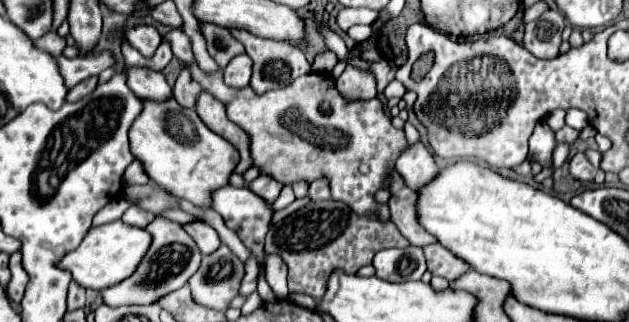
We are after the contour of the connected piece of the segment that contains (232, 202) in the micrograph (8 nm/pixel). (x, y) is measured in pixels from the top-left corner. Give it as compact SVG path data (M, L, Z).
M224 185L224 189L212 193L212 209L236 231L240 241L256 255L256 261L264 261L264 237L274 213L268 203L256 197L248 187L238 189Z

